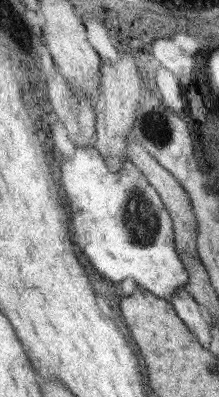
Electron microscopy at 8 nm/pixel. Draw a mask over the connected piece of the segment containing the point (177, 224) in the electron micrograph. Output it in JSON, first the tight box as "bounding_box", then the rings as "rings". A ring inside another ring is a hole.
{"bounding_box":[126,138,198,258],"rings":[[[128,138],[128,146],[126,146],[126,154],[128,154],[128,160],[140,168],[140,172],[146,176],[148,184],[152,184],[152,188],[156,188],[158,196],[162,198],[168,214],[172,216],[172,222],[174,222],[174,246],[176,246],[176,252],[186,252],[194,258],[198,258],[198,248],[196,248],[196,228],[198,228],[198,222],[196,222],[196,216],[194,216],[194,208],[192,208],[192,202],[188,198],[188,192],[180,186],[180,182],[166,170],[162,168],[142,146],[136,144],[134,138]]]}

